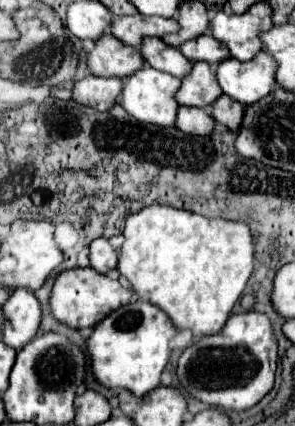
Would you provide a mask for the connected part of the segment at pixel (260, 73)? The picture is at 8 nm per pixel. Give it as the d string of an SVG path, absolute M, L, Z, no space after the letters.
M265 50L249 62L227 58L215 66L215 76L227 96L249 106L267 96L271 86L275 86L275 60Z

